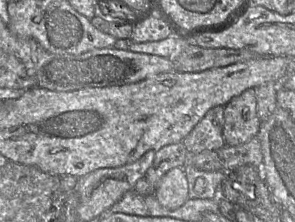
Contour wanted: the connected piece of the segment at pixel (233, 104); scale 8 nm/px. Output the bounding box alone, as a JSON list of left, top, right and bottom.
[223,88,260,146]

